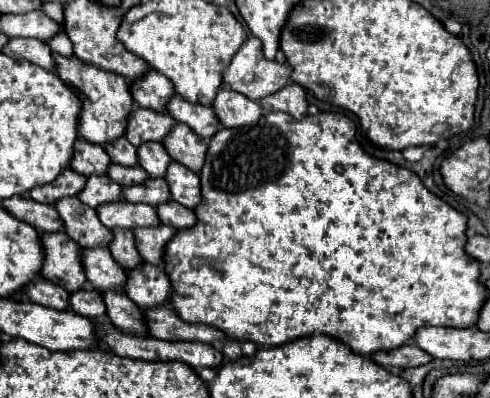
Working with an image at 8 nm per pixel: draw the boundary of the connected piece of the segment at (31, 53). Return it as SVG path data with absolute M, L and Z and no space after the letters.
M11 39L9 47L5 47L3 53L13 57L13 59L25 59L25 61L31 61L35 65L41 65L47 71L57 71L53 51L41 39Z

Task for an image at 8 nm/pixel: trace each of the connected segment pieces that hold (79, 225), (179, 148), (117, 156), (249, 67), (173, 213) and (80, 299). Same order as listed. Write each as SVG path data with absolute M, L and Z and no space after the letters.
M59 199L55 207L65 223L65 233L71 239L75 239L77 243L81 243L81 247L109 247L111 245L113 231L101 223L101 219L93 207L87 207L79 199Z
M177 123L173 131L165 137L163 145L173 161L179 161L195 173L199 173L205 165L205 153L209 149L209 143L193 133L191 127L185 127L185 123Z
M117 139L117 143L111 143L109 147L105 147L105 151L109 153L113 163L119 163L125 167L133 167L139 163L137 147L133 147L127 139Z
M249 37L233 57L229 71L225 71L223 83L253 101L259 101L285 87L289 79L291 67L265 59L261 41L257 37Z
M169 201L169 203L163 203L157 207L157 213L159 213L159 219L163 225L173 225L177 229L189 229L197 223L197 215L193 209L187 209L175 201Z
M81 289L77 293L71 293L69 301L71 301L71 309L77 315L85 315L89 319L101 317L101 315L107 313L103 295L99 291L95 291L95 289Z

